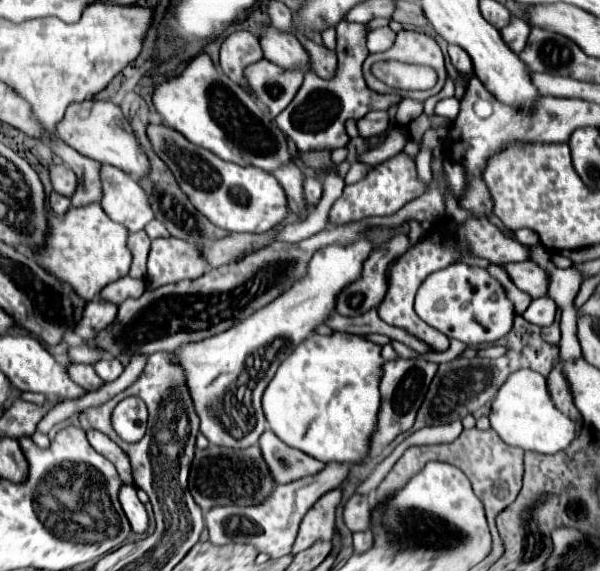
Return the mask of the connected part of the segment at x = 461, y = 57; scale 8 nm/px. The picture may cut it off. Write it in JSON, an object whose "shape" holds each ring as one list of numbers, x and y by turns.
{"shape":[[448,45,448,55,452,59,452,65,464,73,464,75,472,75,474,73,474,65,472,65,472,59,468,57,468,53,456,45]]}

